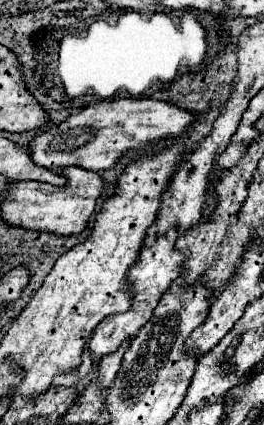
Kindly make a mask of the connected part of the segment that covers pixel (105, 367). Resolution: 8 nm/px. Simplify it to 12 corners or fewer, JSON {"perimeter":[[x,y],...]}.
{"perimeter":[[125,341],[121,349],[101,357],[97,381],[103,389],[113,383],[123,353],[131,341]]}

